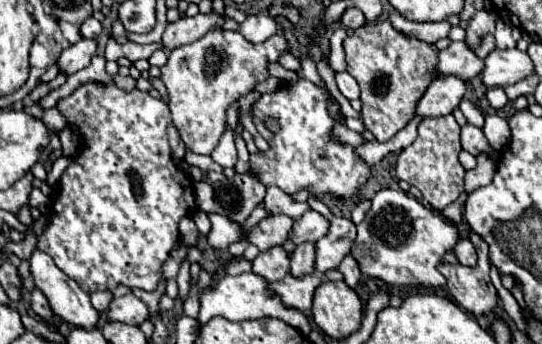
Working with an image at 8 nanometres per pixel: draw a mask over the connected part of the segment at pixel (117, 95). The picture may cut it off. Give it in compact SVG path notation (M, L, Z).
M87 81L83 85L79 85L69 97L59 99L55 105L67 119L69 125L77 127L81 141L83 141L83 149L81 153L67 165L67 169L61 175L57 193L51 199L51 211L47 213L47 229L39 235L39 243L37 249L45 251L47 255L53 257L53 261L57 263L57 267L69 275L73 281L79 283L79 287L85 293L93 293L93 291L101 291L101 289L109 289L113 291L117 285L127 285L131 289L143 289L143 291L155 291L157 285L163 281L163 263L167 261L171 249L179 243L179 219L185 215L191 215L193 209L197 209L195 205L195 195L193 195L193 187L191 181L187 177L185 171L181 171L173 159L171 159L171 147L167 143L167 127L171 125L171 111L167 107L165 101L151 97L149 93L141 93L139 89L133 91L123 91L113 83L95 83L95 81Z

